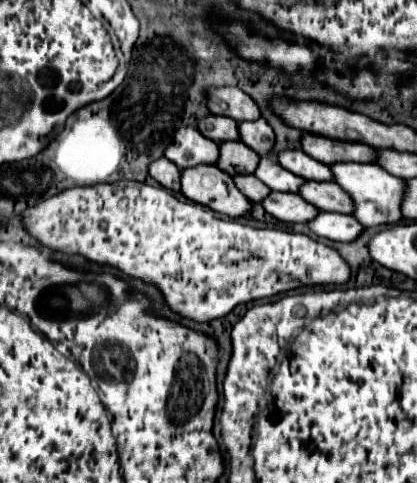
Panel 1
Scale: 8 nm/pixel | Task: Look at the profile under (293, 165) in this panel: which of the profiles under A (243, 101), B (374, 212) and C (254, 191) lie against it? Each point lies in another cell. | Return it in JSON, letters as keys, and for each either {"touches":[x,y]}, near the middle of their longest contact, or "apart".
{"A":"apart","B":{"touches":[330,172]},"C":"apart"}

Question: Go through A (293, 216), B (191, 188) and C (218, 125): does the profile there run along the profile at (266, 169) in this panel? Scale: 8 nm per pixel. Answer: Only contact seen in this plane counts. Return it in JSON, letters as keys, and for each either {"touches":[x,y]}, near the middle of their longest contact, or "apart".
{"A":{"touches":[284,191]},"B":"apart","C":"apart"}

